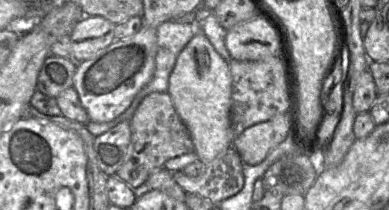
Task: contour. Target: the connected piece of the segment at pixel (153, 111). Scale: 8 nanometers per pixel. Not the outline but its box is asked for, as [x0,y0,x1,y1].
[115,92,194,189]

